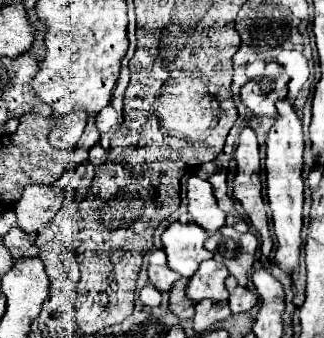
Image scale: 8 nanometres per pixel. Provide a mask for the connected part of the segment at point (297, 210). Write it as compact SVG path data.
M279 99L277 117L267 137L267 159L265 159L265 175L267 175L267 197L273 215L273 229L277 237L277 253L275 263L285 273L293 275L299 269L299 251L301 251L301 229L303 229L303 131L297 111L291 99Z

